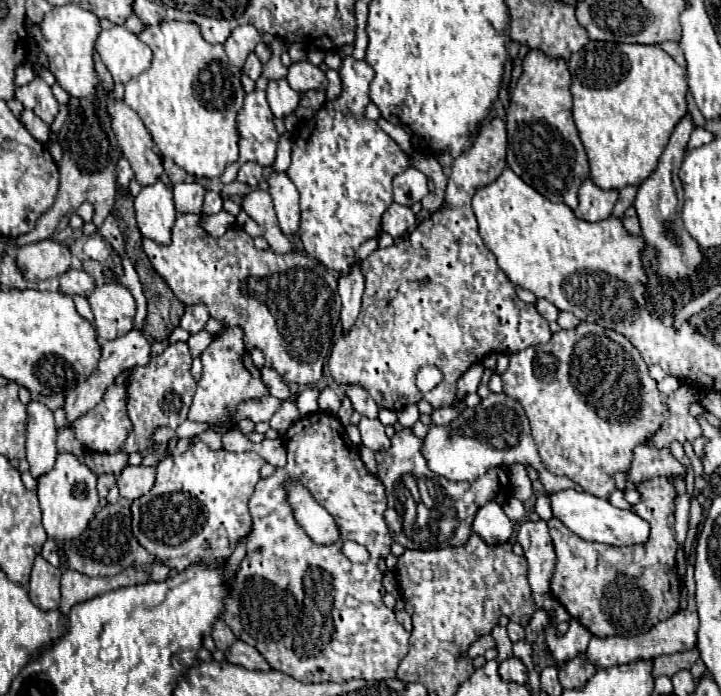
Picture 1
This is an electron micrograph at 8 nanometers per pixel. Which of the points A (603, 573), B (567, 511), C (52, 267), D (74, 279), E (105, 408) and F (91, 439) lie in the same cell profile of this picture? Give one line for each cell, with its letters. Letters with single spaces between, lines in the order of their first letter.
A
B
C
D
E F

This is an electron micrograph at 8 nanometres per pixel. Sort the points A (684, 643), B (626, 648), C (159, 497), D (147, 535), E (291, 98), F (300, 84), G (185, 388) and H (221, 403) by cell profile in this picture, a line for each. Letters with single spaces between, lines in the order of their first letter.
A B
C D
E
F
G
H

